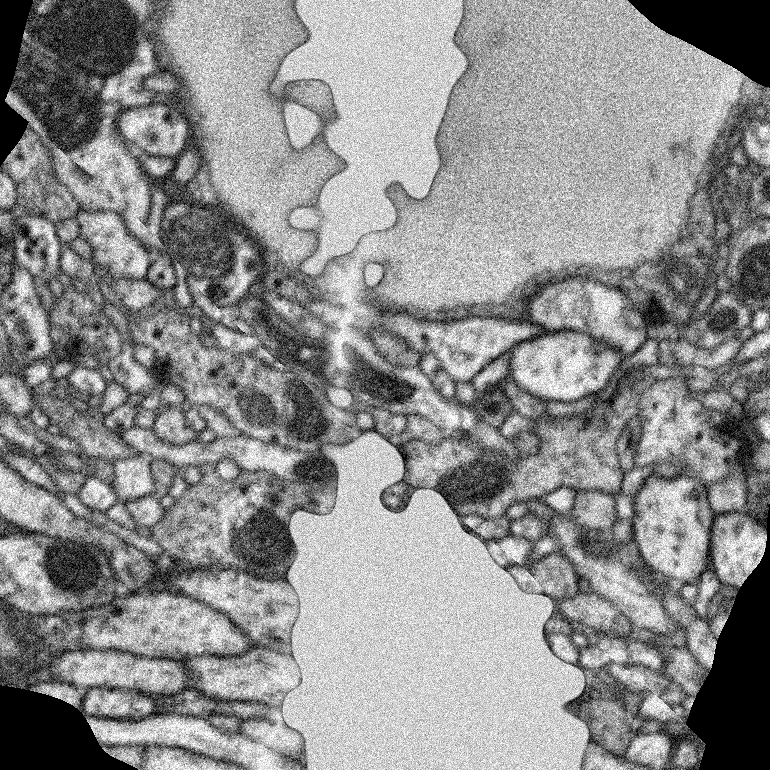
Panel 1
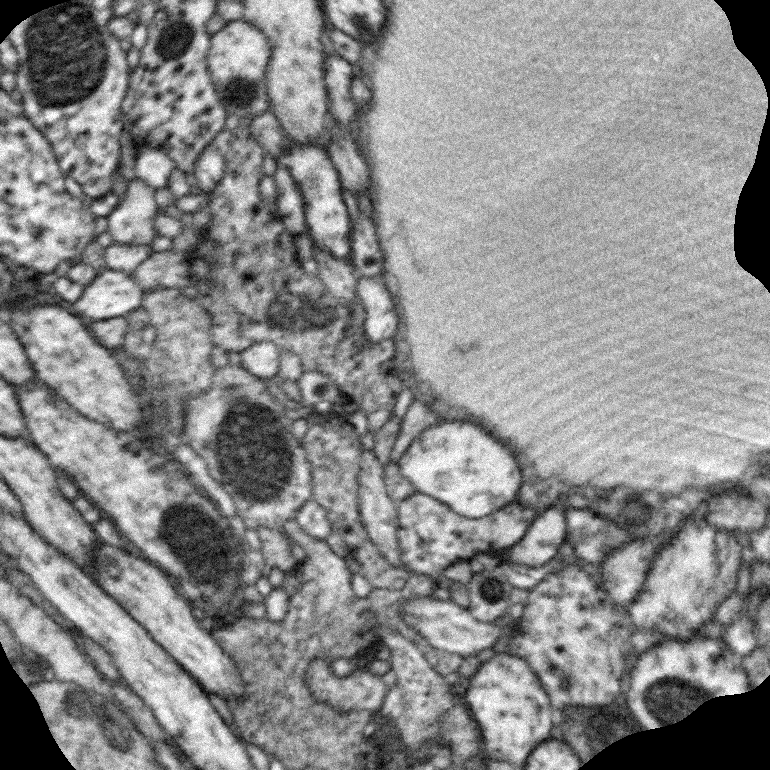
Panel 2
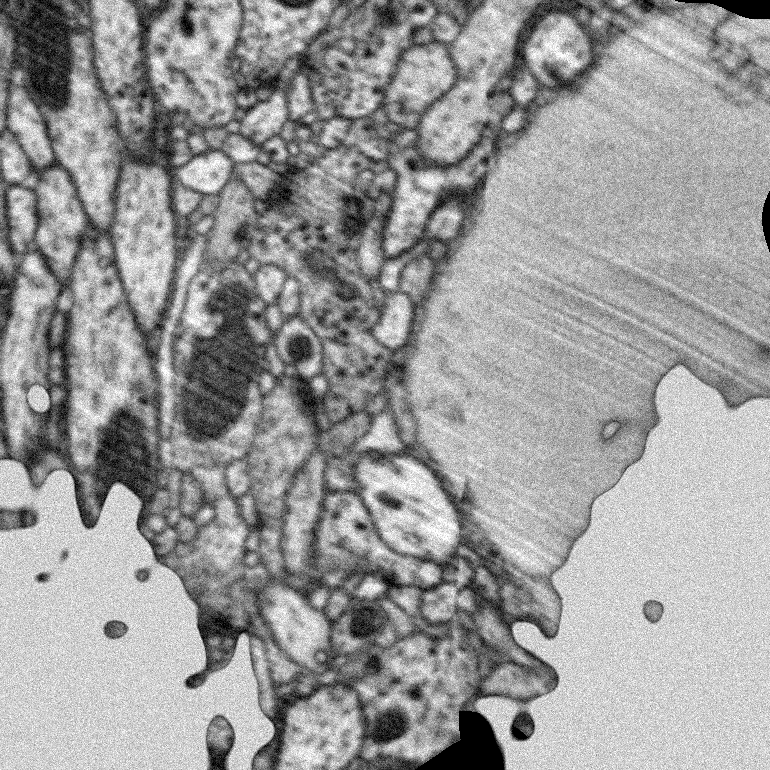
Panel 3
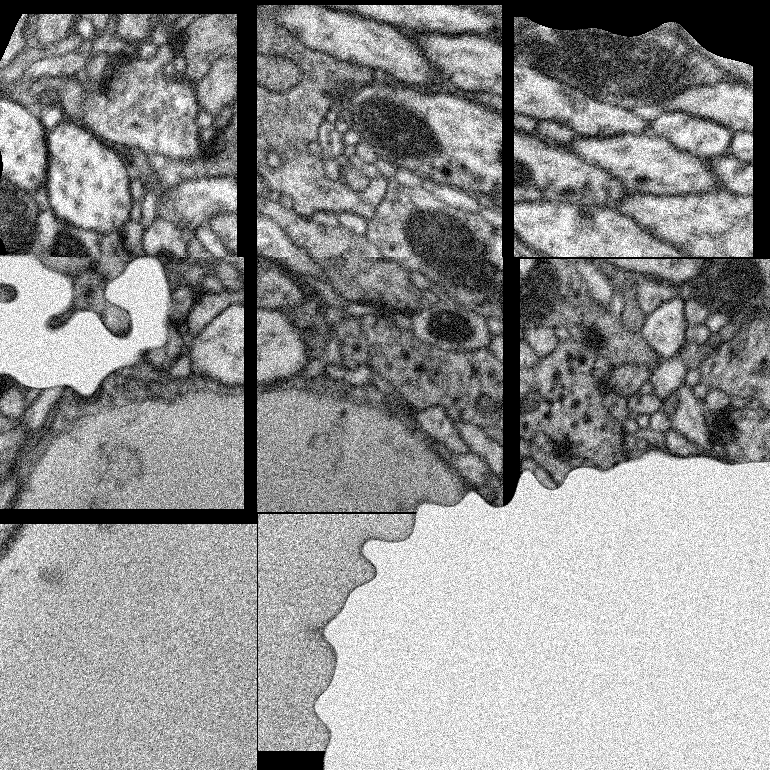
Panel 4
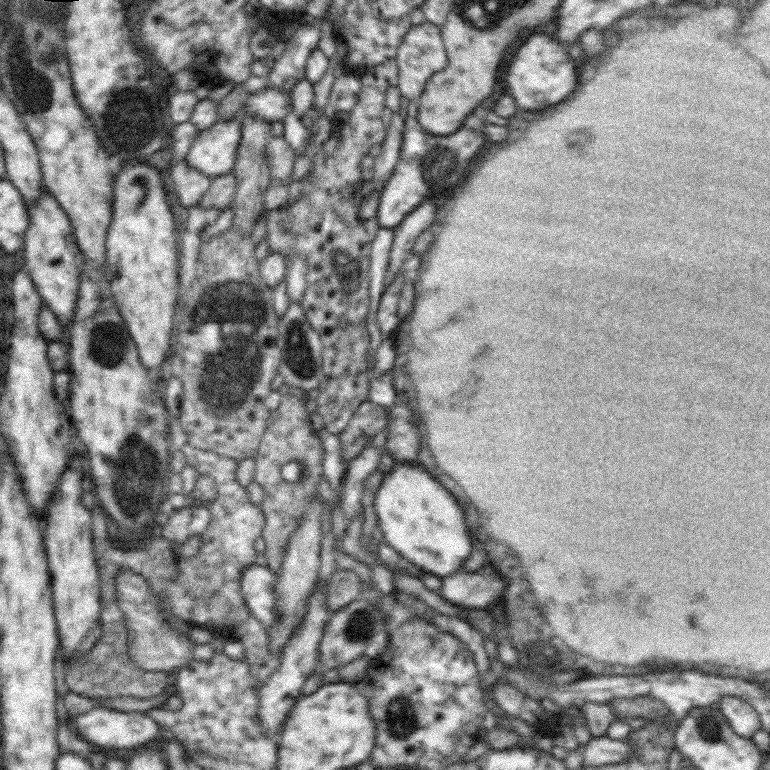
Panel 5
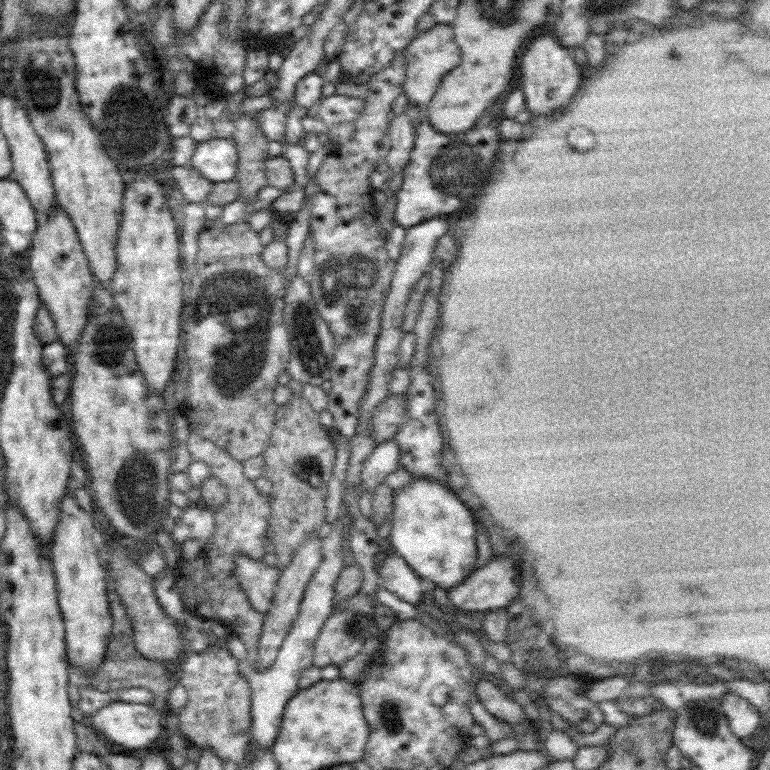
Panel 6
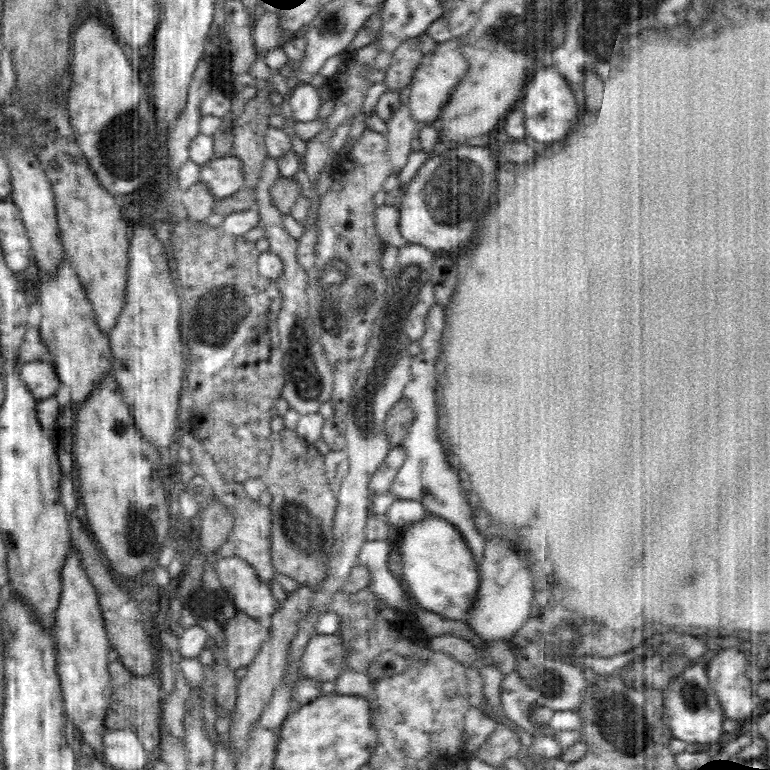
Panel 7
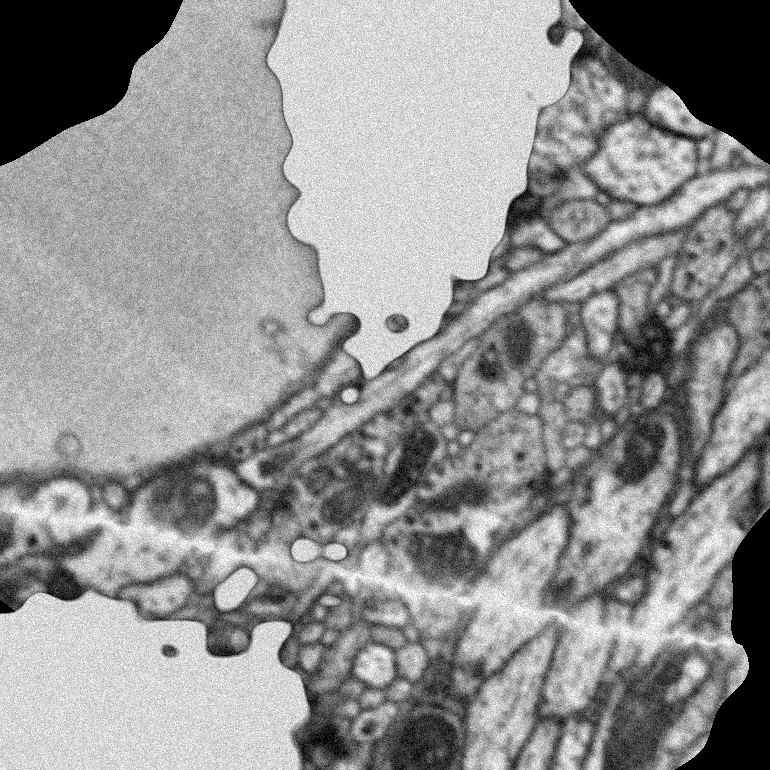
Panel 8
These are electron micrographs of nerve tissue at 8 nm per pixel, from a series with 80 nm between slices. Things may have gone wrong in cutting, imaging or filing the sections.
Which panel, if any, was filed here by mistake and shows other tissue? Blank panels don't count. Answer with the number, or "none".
none

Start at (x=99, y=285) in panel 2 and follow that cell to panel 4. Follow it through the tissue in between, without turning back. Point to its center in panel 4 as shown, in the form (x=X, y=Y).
(x=664, y=329)

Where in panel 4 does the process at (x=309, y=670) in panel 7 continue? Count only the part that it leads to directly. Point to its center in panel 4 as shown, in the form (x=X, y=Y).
(x=165, y=247)

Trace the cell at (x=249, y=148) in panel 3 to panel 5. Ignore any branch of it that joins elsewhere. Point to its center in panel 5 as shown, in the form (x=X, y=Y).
(x=276, y=105)

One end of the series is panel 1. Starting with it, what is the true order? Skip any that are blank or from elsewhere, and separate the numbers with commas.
1, 7, 8, 6, 5, 4, 3, 2

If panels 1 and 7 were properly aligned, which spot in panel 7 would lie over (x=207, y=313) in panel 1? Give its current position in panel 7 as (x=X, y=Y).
(x=408, y=192)

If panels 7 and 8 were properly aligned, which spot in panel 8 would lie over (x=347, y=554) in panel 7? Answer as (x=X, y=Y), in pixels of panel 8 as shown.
(x=501, y=289)

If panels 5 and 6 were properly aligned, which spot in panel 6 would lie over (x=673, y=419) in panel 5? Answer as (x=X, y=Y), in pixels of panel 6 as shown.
(x=672, y=417)

